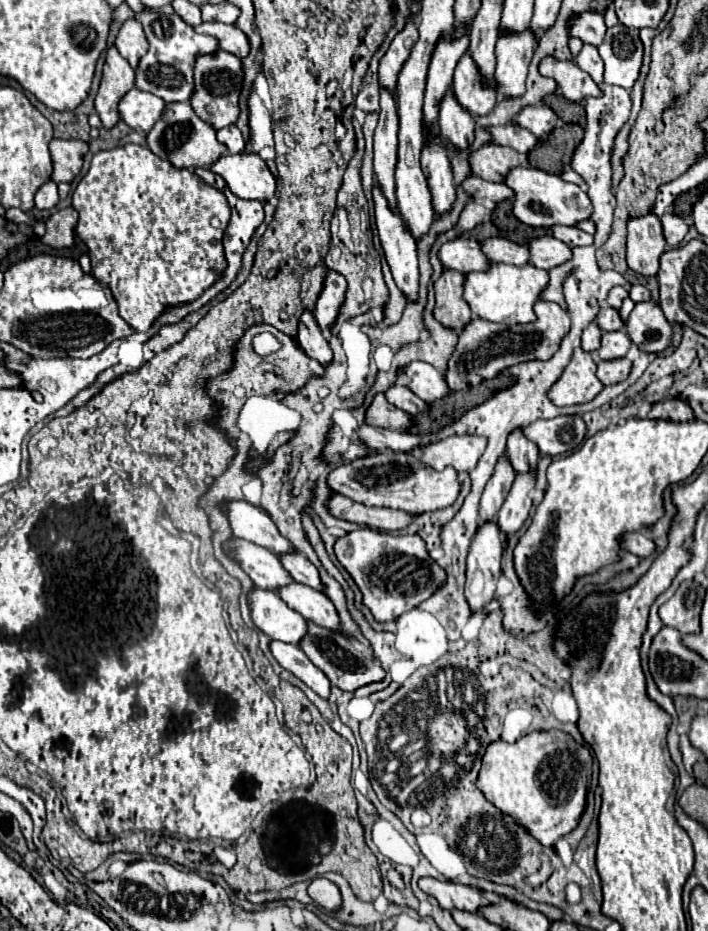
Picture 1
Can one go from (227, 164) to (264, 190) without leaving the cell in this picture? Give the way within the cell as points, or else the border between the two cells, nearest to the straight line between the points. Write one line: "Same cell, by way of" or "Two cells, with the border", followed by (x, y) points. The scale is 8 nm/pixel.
Same cell, by way of (246, 173)

